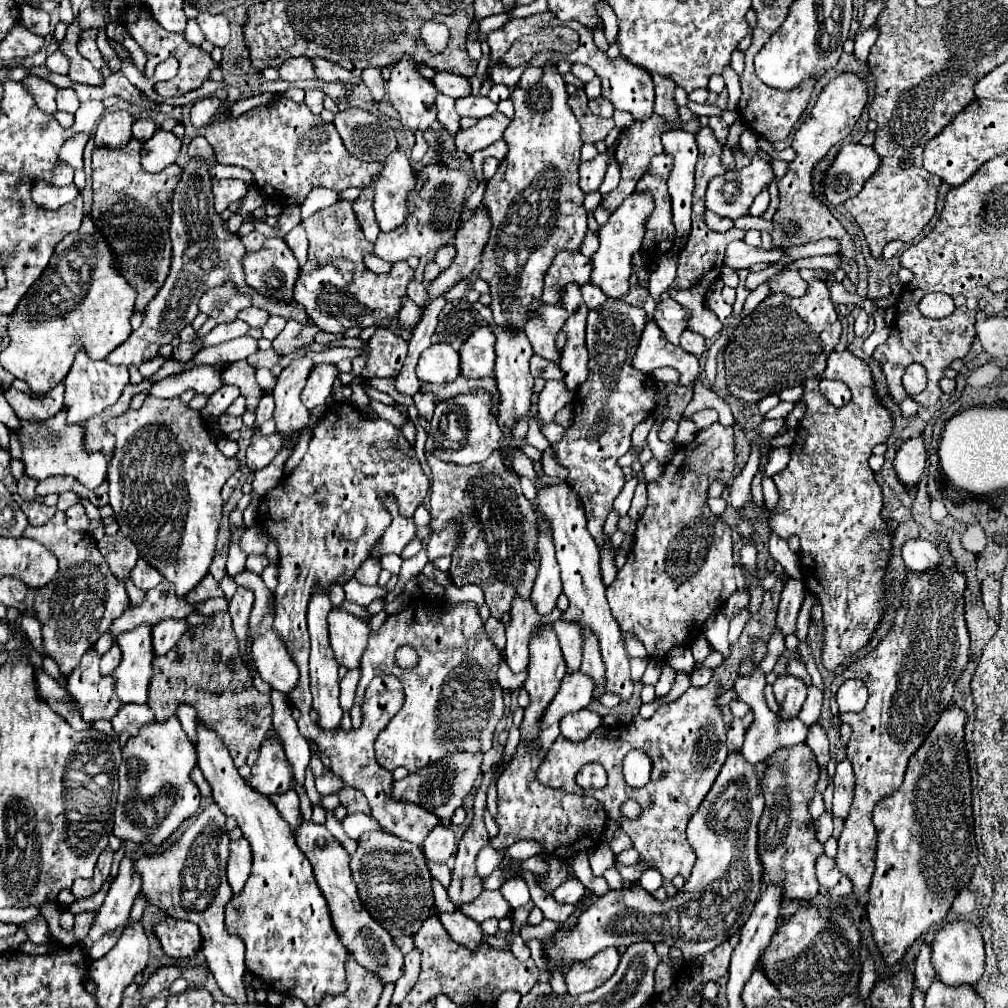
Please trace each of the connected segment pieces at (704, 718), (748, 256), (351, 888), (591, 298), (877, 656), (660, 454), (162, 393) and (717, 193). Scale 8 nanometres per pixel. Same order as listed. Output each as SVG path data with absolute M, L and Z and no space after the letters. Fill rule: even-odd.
M715 683L705 687L689 687L679 699L663 703L651 719L635 715L629 725L603 725L581 743L571 743L559 735L537 771L537 779L551 789L581 795L585 791L575 783L575 775L589 761L601 763L609 779L607 785L597 789L593 795L605 805L607 815L631 837L633 849L639 853L639 863L659 869L665 883L671 883L675 875L687 879L697 857L685 837L685 829L689 819L699 809L699 801L703 801L703 797L709 793L719 769L723 767L723 761L727 759L727 729L723 725L721 711L715 705L719 695L721 691ZM631 749L645 751L651 761L657 763L657 783L647 783L641 789L633 789L623 781L621 761ZM625 799L637 799L641 803L643 813L637 821L621 819L619 807Z
M735 241L727 247L725 253L725 265L731 267L733 271L737 269L747 269L753 263L770 262L775 263L783 256L783 249L757 249L749 247L745 241Z
M303 821L299 825L299 829L295 831L295 837L297 837L299 849L305 853L305 857L309 859L309 863L313 867L315 881L327 901L333 927L335 927L343 947L355 957L355 961L359 965L363 965L367 971L375 973L385 985L395 983L405 971L403 953L393 943L393 937L363 907L363 903L357 895L355 881L351 879L349 855L347 855L345 847L327 831L325 825L315 825L313 821Z
M591 283L581 285L581 295L583 295L583 301L585 301L585 305L587 305L589 309L595 309L595 307L603 305L605 299L607 299L605 293L601 293L601 289L597 289L597 287L591 285Z
M943 565L933 573L909 573L903 595L901 613L905 615L905 623L893 627L873 653L853 661L831 683L831 713L853 729L847 745L847 759L853 763L855 771L853 805L839 837L835 863L841 875L851 879L853 891L849 897L859 905L863 905L861 897L869 889L873 873L873 807L883 797L891 795L891 791L899 789L909 757L921 747L923 739L945 711L945 705L949 705L951 689L969 661L967 637L965 631L961 631L961 573L949 573ZM847 679L861 679L869 689L869 699L863 711L841 715L835 693Z
M655 423L653 429L651 429L651 433L649 433L649 437L647 437L647 445L649 445L649 449L653 451L653 457L655 457L661 465L665 465L665 461L673 457L673 453L675 453L675 445L673 445L673 443L667 445L667 443L659 441L657 431L659 431L659 427L657 427L657 423Z
M193 365L181 377L169 377L169 385L153 387L151 395L169 399L169 397L177 397L189 389L193 389L195 393L201 393L201 395L213 395L219 387L221 387L221 377L213 367Z
M753 155L753 161L747 167L739 171L729 171L709 181L705 207L709 211L715 211L717 215L731 219L747 215L753 199L763 189L767 189L773 179L775 173L769 163Z

